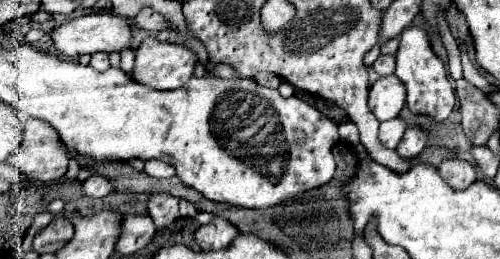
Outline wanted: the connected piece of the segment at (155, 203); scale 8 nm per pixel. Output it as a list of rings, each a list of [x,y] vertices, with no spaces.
[[[151,194],[147,212],[157,228],[165,228],[179,218],[179,200],[169,194]]]

